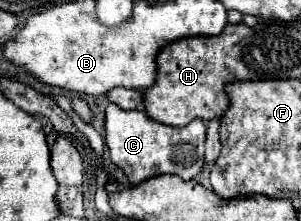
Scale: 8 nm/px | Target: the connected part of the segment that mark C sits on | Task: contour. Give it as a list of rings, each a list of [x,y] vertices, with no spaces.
[[[109,105],[105,109],[105,143],[113,165],[127,175],[131,185],[165,173],[195,179],[205,165],[205,123],[201,119],[193,119],[187,127],[177,129],[149,119],[139,109],[125,111],[117,105]]]

